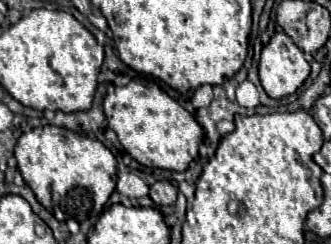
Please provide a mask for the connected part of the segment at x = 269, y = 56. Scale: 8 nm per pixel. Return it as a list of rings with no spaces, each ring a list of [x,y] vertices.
[[[278,32],[262,48],[258,76],[270,98],[294,94],[310,74],[304,52],[284,32]]]

